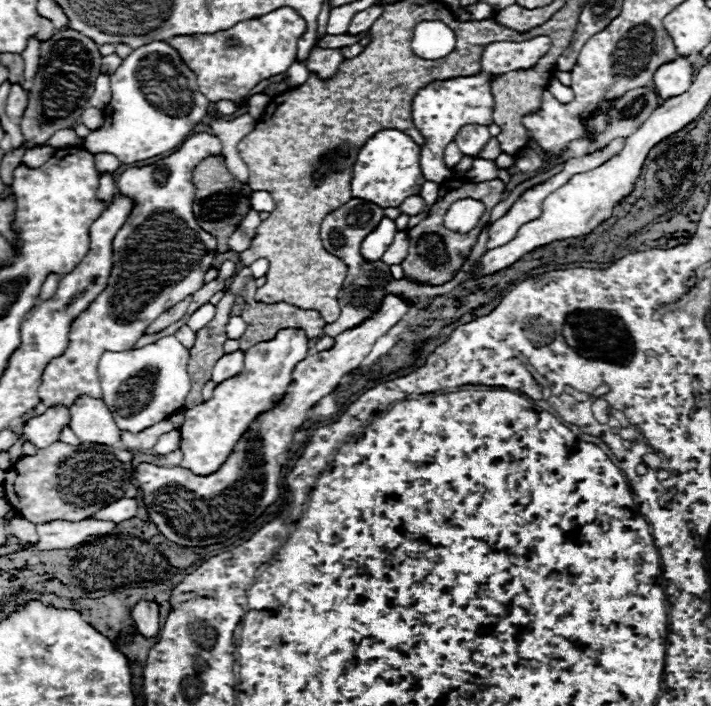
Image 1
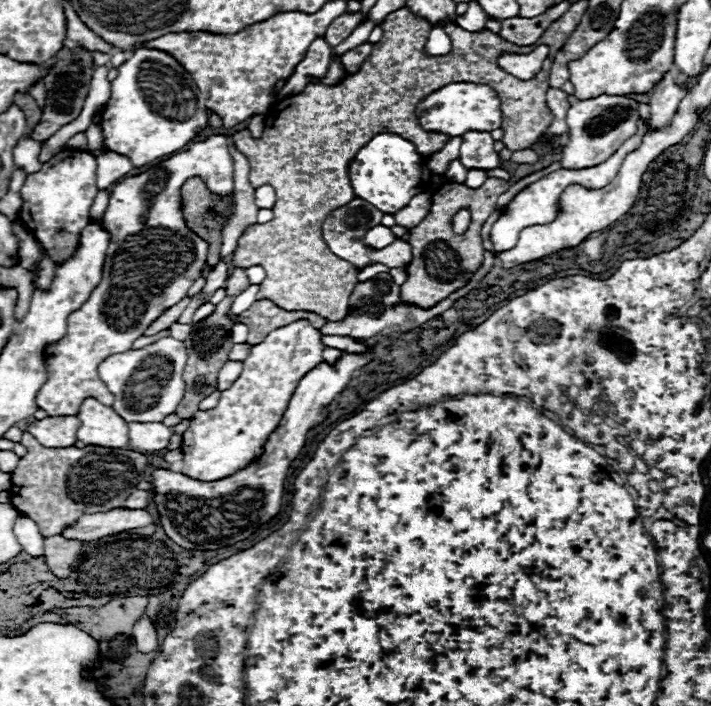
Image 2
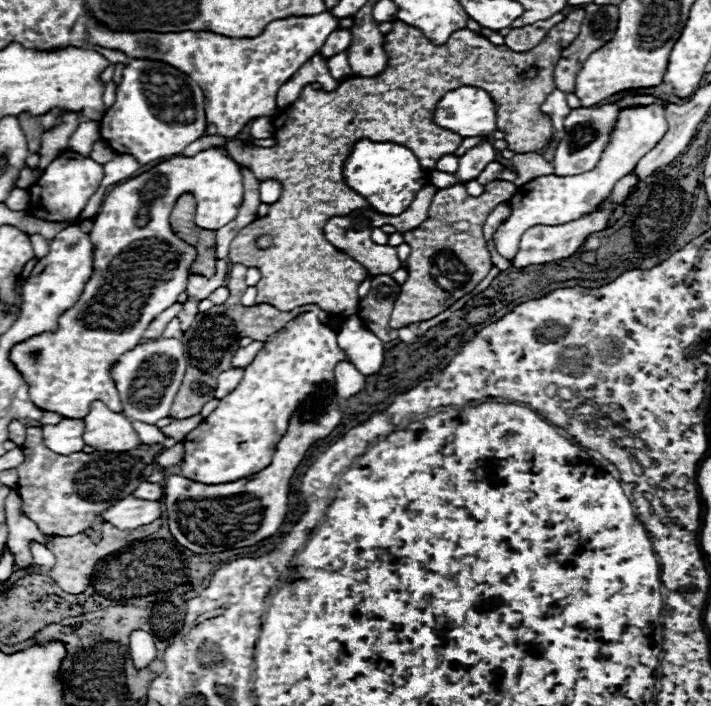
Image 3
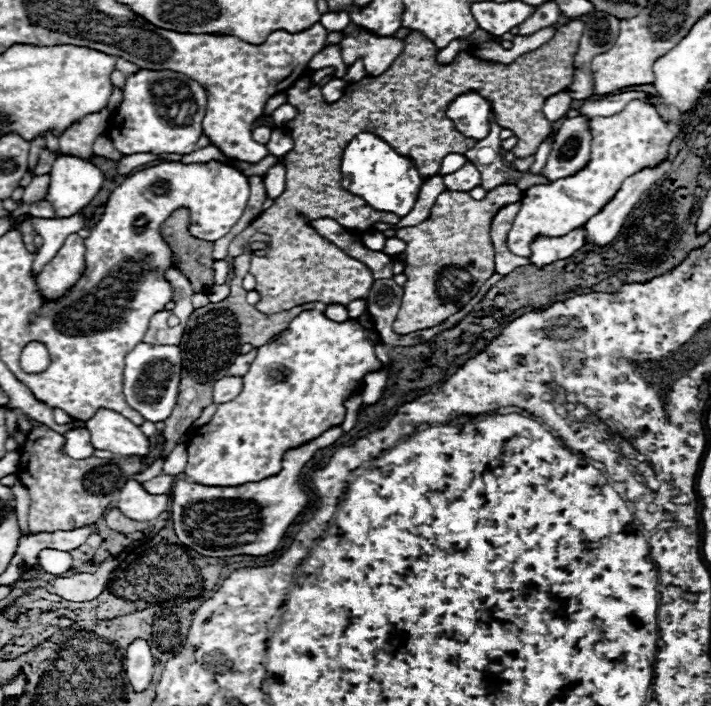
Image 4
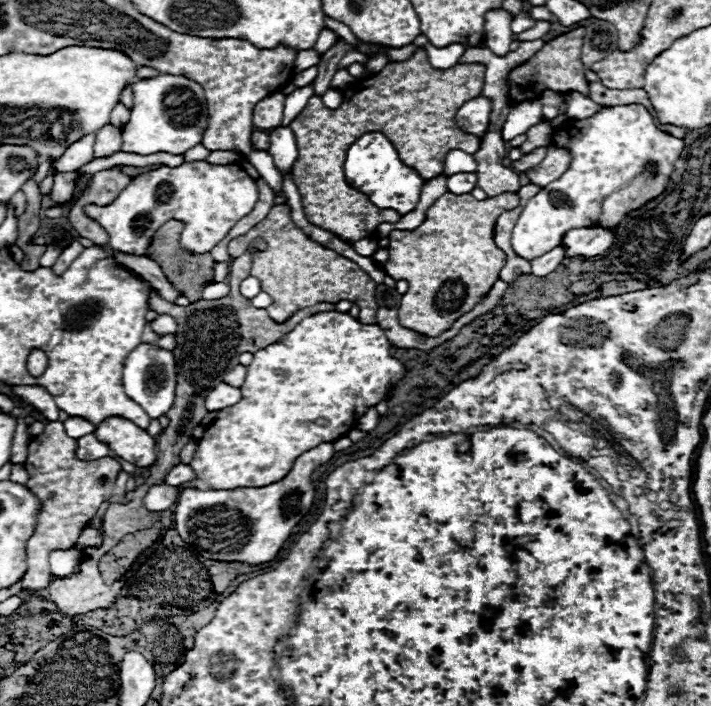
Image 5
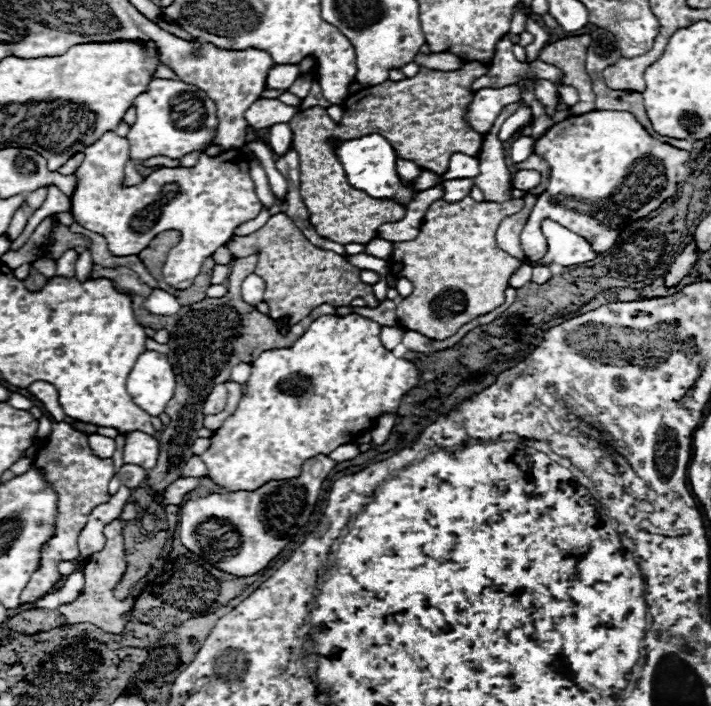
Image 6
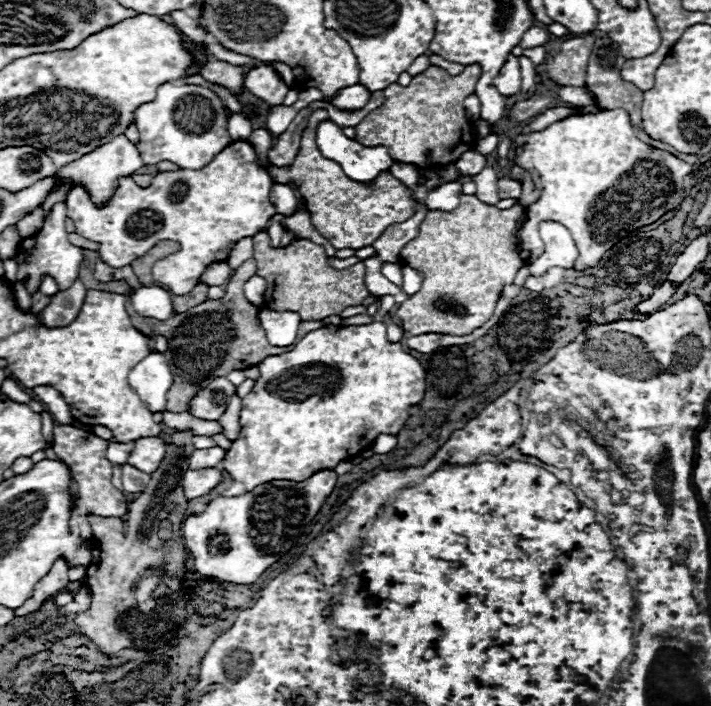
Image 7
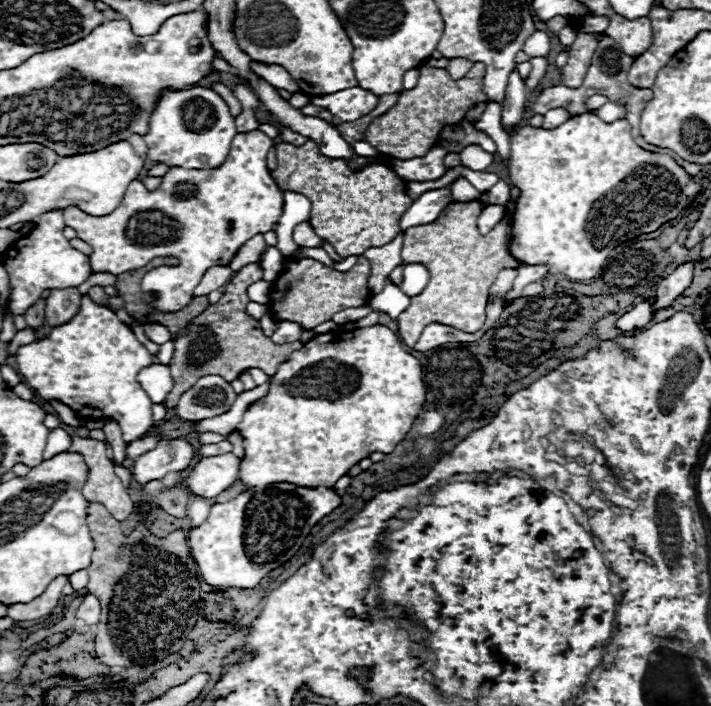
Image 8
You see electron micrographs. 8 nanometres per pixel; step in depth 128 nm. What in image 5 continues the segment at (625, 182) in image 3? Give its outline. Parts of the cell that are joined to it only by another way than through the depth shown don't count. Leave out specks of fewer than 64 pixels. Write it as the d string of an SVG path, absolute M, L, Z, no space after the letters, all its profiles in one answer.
M560 244L560 246L552 248L550 252L534 258L534 260L532 260L532 274L536 274L536 276L546 276L546 274L550 274L552 270L556 270L556 268L562 264L562 260L564 260L564 250L566 250L566 248Z

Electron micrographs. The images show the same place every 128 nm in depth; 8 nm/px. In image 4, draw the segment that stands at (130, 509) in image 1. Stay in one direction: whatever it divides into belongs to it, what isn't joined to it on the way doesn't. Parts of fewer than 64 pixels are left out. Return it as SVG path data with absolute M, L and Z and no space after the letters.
M160 474L148 482L142 482L142 488L150 494L168 494L172 490L172 484L174 484L174 476Z

